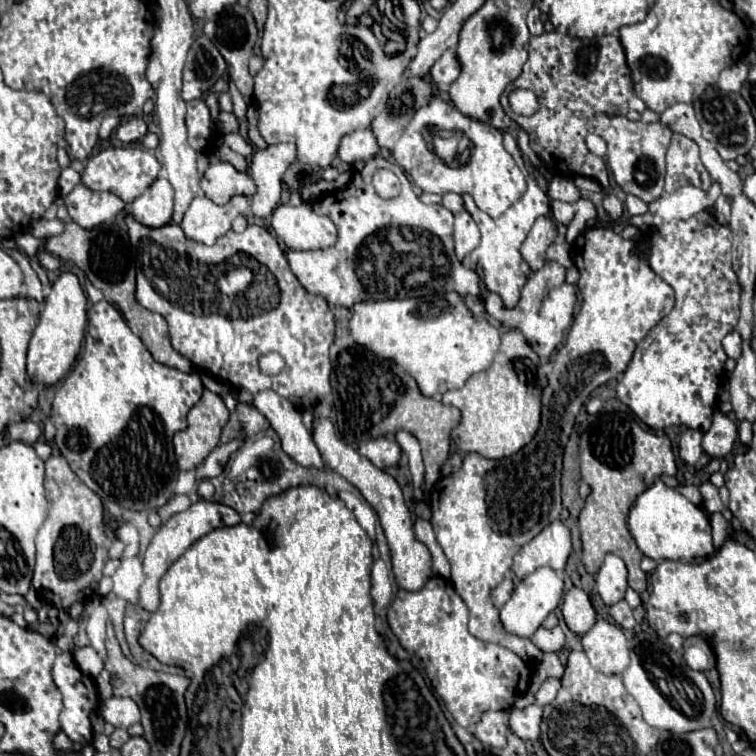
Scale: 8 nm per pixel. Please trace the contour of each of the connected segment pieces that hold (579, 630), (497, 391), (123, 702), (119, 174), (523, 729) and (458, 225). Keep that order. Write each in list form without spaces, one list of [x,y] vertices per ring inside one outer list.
[[[573,587],[563,599],[563,619],[575,635],[585,635],[595,623],[595,609],[585,591]]]
[[[519,331],[501,335],[501,345],[493,365],[487,371],[473,375],[465,387],[447,391],[443,403],[455,405],[461,411],[461,423],[451,437],[465,453],[479,453],[485,459],[503,459],[515,455],[537,433],[541,423],[541,395],[547,387],[547,377],[541,369],[537,353],[529,347]]]
[[[125,697],[107,699],[103,703],[103,707],[101,707],[101,715],[113,727],[127,729],[129,725],[139,723],[139,707],[137,707],[137,703],[133,703],[133,699],[125,699]]]
[[[136,142],[131,146],[117,147],[117,149],[111,147],[89,157],[81,179],[83,185],[87,185],[93,191],[111,191],[113,195],[121,197],[125,203],[131,203],[159,177],[159,169],[161,165],[157,157],[149,155],[149,151],[141,149],[141,143]]]
[[[529,705],[525,709],[511,709],[509,727],[515,735],[523,741],[535,741],[540,736],[540,725],[543,720],[543,711],[537,705]]]
[[[467,211],[455,215],[453,239],[455,239],[455,253],[457,253],[459,261],[463,261],[477,247],[477,243],[479,243],[479,227],[477,227],[477,223],[473,221],[473,217]]]

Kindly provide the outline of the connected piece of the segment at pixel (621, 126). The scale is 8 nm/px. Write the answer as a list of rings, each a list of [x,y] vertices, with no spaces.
[[[595,115],[589,119],[589,131],[601,135],[607,141],[607,165],[617,181],[617,185],[627,195],[635,195],[645,203],[651,203],[663,195],[665,183],[665,153],[671,141],[669,127],[661,123],[641,123],[629,121],[627,117],[607,117]]]

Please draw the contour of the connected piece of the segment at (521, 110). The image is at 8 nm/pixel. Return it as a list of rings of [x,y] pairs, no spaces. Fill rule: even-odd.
[[[513,89],[508,97],[510,107],[516,114],[533,115],[539,107],[537,95],[529,89]]]

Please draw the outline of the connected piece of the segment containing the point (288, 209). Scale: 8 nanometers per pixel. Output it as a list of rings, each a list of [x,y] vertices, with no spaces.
[[[279,205],[273,211],[271,221],[279,239],[293,251],[317,251],[327,249],[337,241],[337,227],[335,223],[325,217],[317,215],[311,205]]]

